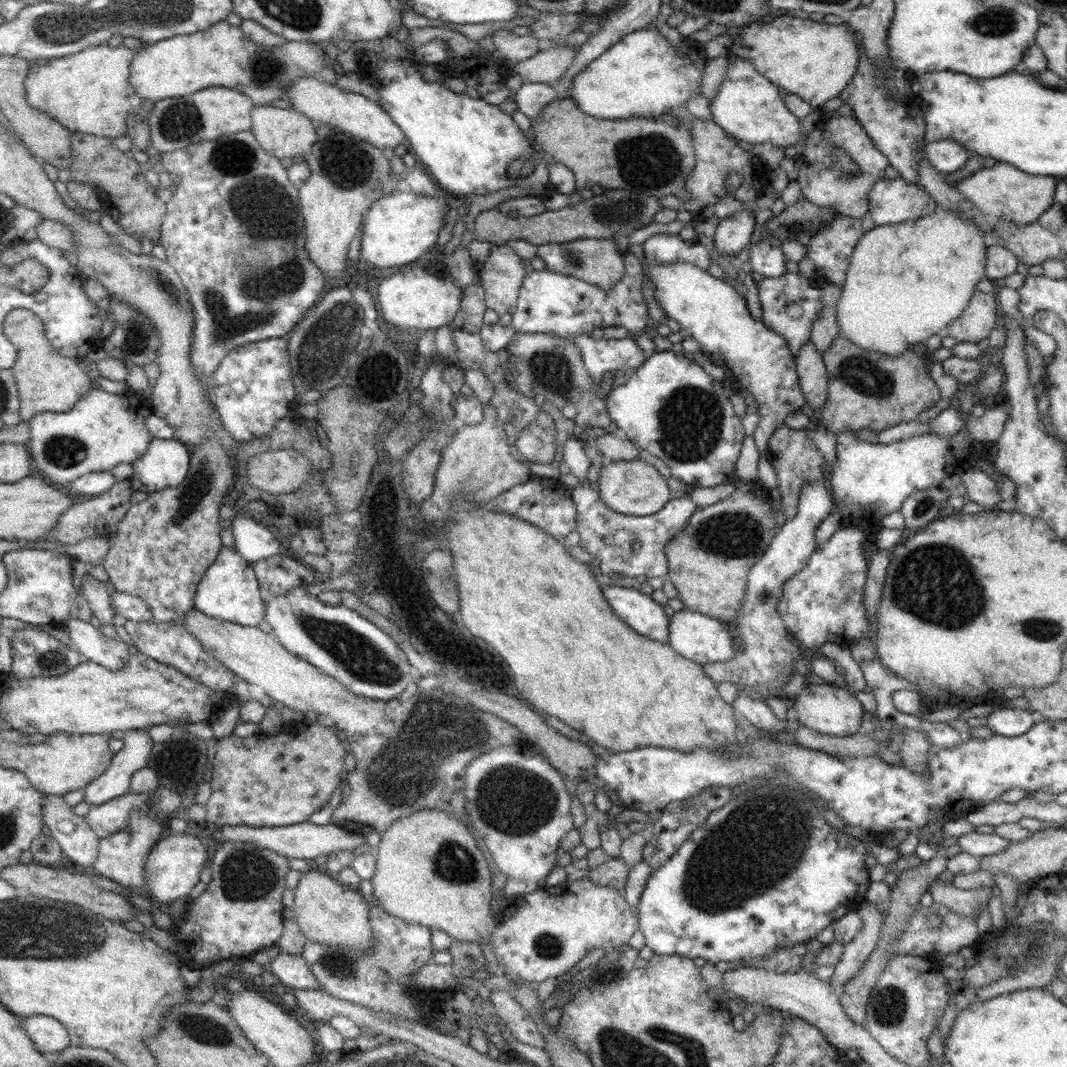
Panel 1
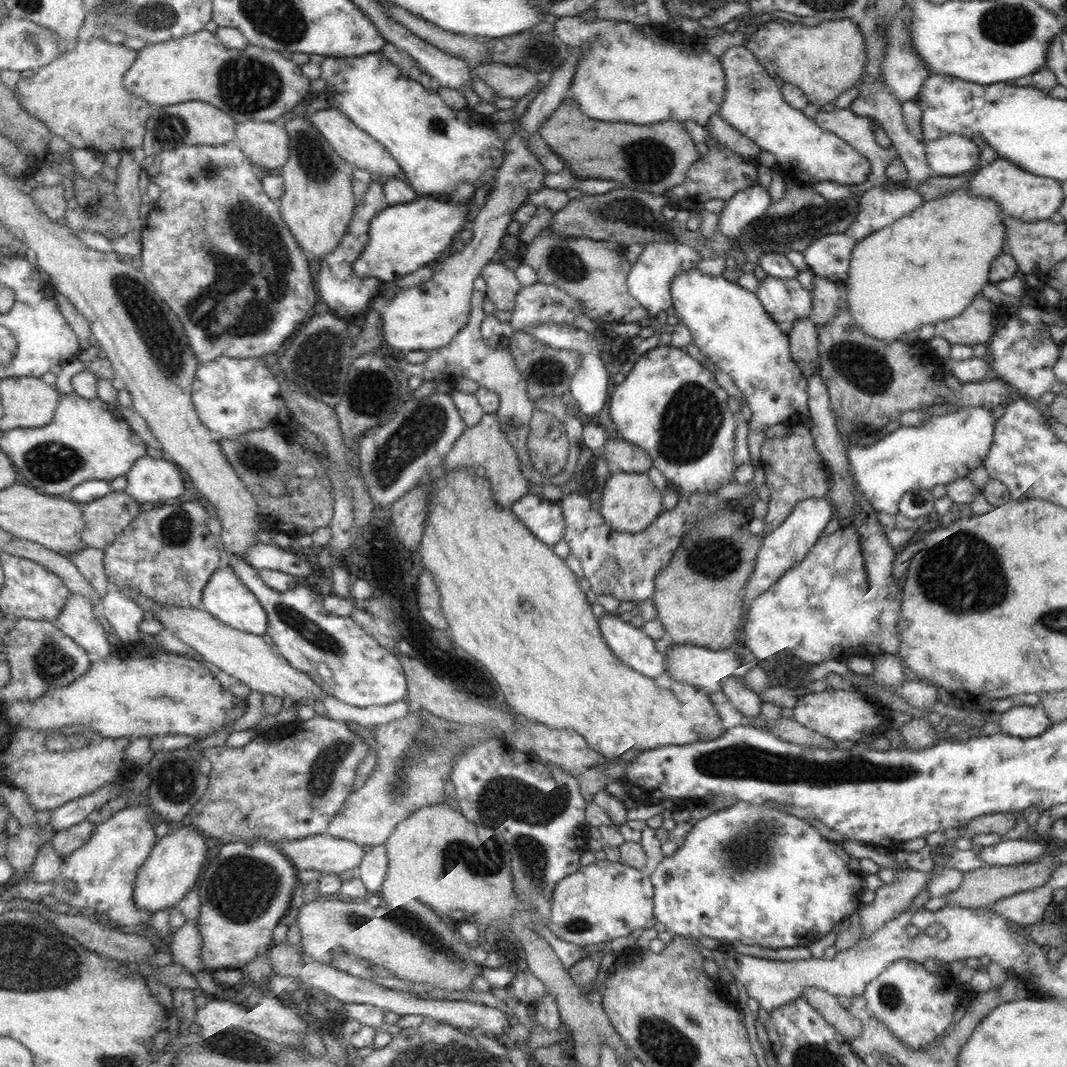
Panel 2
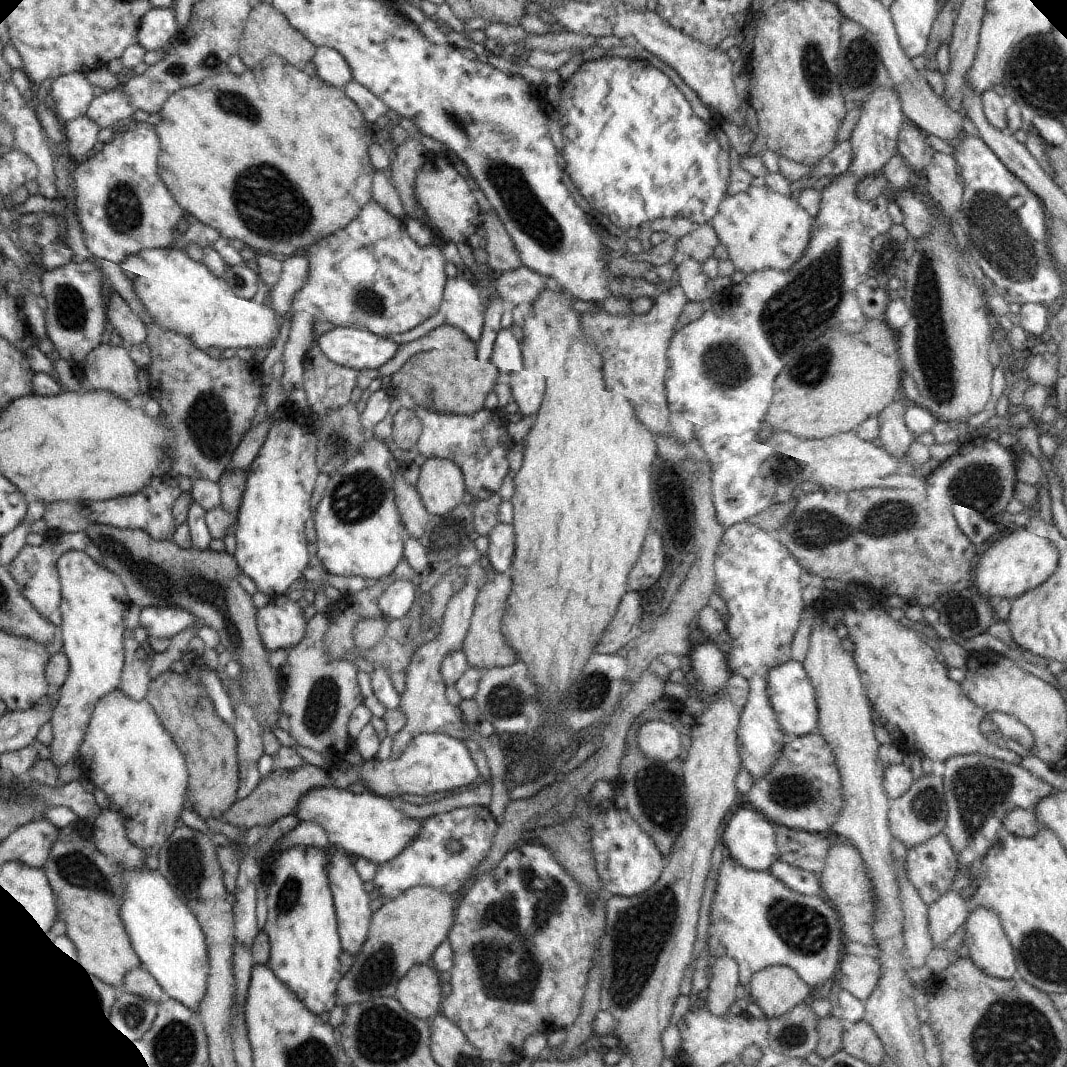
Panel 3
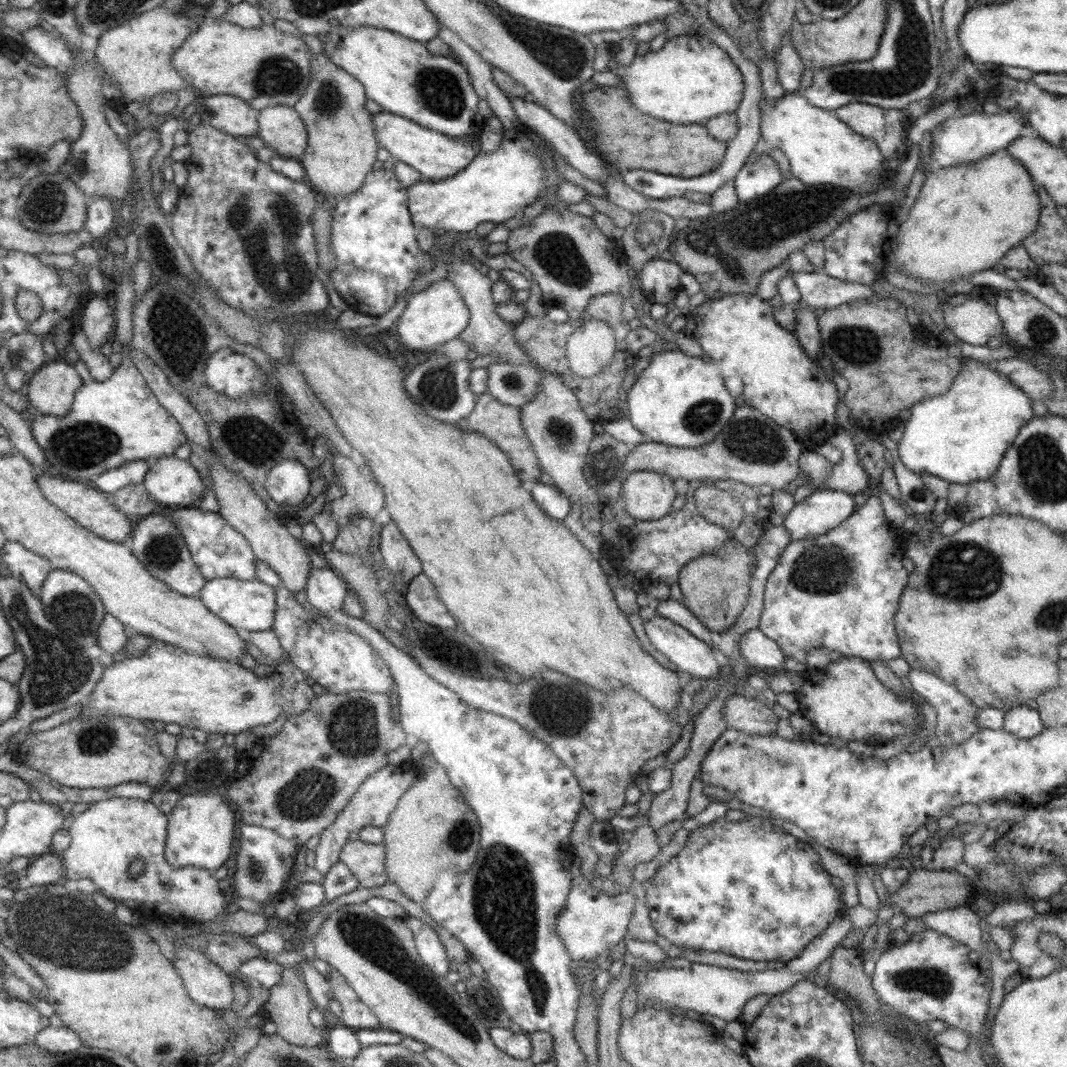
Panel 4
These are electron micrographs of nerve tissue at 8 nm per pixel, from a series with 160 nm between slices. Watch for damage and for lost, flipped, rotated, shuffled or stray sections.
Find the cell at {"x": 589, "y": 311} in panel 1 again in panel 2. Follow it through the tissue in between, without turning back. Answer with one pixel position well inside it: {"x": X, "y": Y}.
{"x": 537, "y": 304}

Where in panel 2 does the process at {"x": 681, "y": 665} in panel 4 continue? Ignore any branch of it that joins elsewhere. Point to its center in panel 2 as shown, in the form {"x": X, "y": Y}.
{"x": 630, "y": 645}

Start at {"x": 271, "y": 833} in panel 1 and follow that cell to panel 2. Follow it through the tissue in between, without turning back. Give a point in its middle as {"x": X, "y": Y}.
{"x": 322, "y": 853}

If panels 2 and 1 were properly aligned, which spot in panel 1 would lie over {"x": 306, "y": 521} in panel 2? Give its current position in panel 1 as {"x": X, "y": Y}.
{"x": 308, "y": 509}

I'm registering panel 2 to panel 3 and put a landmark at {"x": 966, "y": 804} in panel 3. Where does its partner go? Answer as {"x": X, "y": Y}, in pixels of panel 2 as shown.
{"x": 55, "y": 648}

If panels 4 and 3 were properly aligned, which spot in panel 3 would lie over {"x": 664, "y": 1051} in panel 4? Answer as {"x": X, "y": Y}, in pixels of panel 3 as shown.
{"x": 798, "y": 91}

